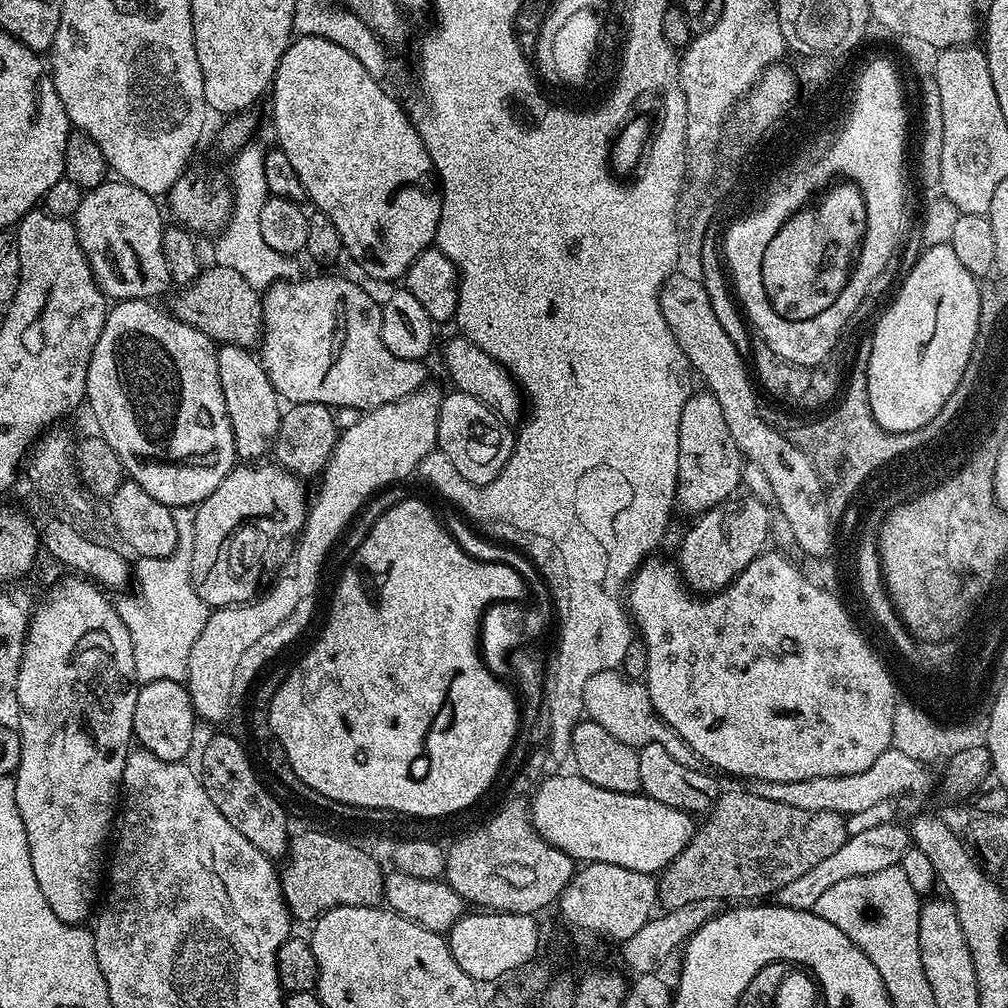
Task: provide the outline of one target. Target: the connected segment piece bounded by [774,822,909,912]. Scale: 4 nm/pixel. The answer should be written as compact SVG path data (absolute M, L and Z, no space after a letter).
M889 822L883 824L878 831L862 830L862 834L848 836L846 842L842 842L842 846L838 846L838 850L834 850L834 854L828 855L823 862L818 862L814 870L806 870L802 878L794 878L794 882L782 886L782 890L778 890L775 894L775 903L790 910L806 912L812 909L814 902L818 902L818 897L825 890L830 890L830 886L835 886L838 882L846 882L846 878L851 876L874 874L883 868L899 865L909 838L907 831L900 829L899 832L896 826L895 823Z

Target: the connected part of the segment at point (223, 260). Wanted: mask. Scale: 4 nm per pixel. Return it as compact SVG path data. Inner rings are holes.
M249 142L235 153L236 161L232 164L232 176L230 175L230 187L232 189L232 217L224 231L215 237L216 257L215 263L227 266L229 270L235 270L242 274L250 286L257 290L266 290L271 284L279 284L282 280L292 280L297 275L296 260L291 256L278 254L278 250L270 250L262 239L262 226L260 215L264 201L270 193L266 186L266 155L265 145Z

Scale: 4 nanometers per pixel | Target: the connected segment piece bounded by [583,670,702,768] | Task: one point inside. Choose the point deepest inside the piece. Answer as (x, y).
(621, 705)

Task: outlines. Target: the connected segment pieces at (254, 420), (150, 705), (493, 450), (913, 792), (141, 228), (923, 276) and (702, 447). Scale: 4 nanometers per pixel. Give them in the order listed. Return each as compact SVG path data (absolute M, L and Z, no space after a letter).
M221 344L216 348L216 361L218 382L222 382L222 398L226 398L226 414L230 414L230 426L234 430L237 457L244 462L259 461L269 455L278 434L281 397L277 396L266 370L260 365L259 355L249 349Z
M150 681L137 691L132 735L139 747L163 760L183 761L187 751L191 749L191 738L197 732L198 717L192 708L188 689L183 683Z
M449 391L440 404L436 448L450 458L458 474L470 484L488 484L506 466L516 444L513 429L497 416L493 408L487 408L469 392Z
M890 747L878 754L870 770L862 774L842 774L826 778L802 778L798 782L766 782L765 780L745 780L742 791L754 794L758 798L770 798L770 802L782 802L785 806L794 806L798 810L815 812L833 812L842 817L853 816L875 806L878 802L895 801L896 796L920 796L932 788L932 771L929 765L910 758L902 751Z
M109 178L83 193L81 204L77 206L74 215L78 242L86 254L96 284L109 301L155 301L160 298L156 296L162 295L172 284L170 266L166 262L166 254L162 246L166 227L165 213L162 208L160 213L160 208L156 204L159 204L157 197L146 194L146 190L138 190L138 186L130 186L119 178Z
M949 243L936 245L933 248L925 247L922 252L921 256L916 260L916 265L909 270L908 277L905 278L904 285L901 286L900 293L896 296L896 301L881 314L880 321L876 324L876 333L872 332L870 336L872 339L872 353L868 364L870 410L873 411L873 418L884 432L918 430L919 427L926 426L942 410L942 406L946 405L946 400L957 389L962 379L963 371L966 370L966 364L970 360L971 350L975 344L975 336L978 334L980 297L982 293L977 277L972 276L970 270L966 270L966 266L962 266L962 262L958 262L958 254L954 254L952 245Z
M699 392L689 396L678 426L678 482L675 503L692 512L691 514L709 512L714 506L733 499L737 495L736 487L741 487L742 470L746 463L734 437L730 435L730 429L726 427L722 406L718 406L711 392Z

